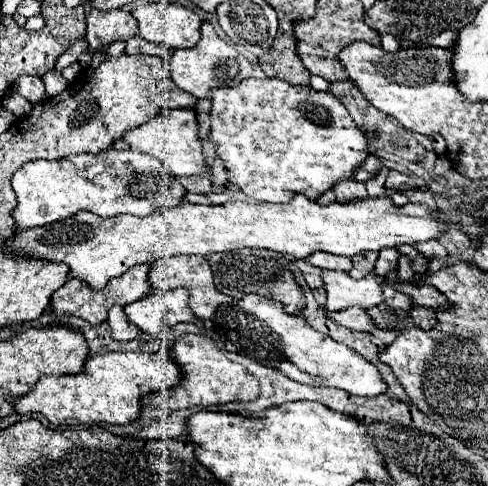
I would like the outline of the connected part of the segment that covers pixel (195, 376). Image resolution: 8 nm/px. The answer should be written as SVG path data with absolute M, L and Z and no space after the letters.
M186 333L174 341L174 347L170 349L170 357L180 367L182 379L172 389L162 389L156 393L150 393L142 399L142 405L152 407L168 407L168 409L184 409L184 407L210 407L210 405L222 405L230 401L254 401L260 393L258 381L238 363L230 361L216 343L206 335L194 335Z

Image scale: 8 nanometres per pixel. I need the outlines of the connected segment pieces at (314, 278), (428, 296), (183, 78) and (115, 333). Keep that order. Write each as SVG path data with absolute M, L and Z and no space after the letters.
M304 259L296 261L296 265L298 265L298 269L302 271L302 275L304 275L304 279L306 279L306 283L308 283L310 289L316 289L316 287L322 287L322 285L324 285L324 281L322 281L322 269L310 265L310 263L304 261Z
M402 283L402 285L398 285L398 289L404 291L404 293L408 293L416 305L430 307L430 309L448 309L448 307L452 307L446 301L444 293L440 293L432 285L420 285L420 283L418 285L410 285L410 283Z
M208 21L202 23L200 33L202 33L202 39L198 41L196 47L178 49L174 51L170 59L170 73L172 73L174 83L180 89L194 95L196 99L204 99L204 97L210 97L210 89L220 87L220 85L232 87L252 75L252 63L244 57L244 53L240 53L234 45L222 41Z
M114 305L108 313L108 325L112 329L112 339L116 341L132 341L138 337L138 327L126 317L122 305Z

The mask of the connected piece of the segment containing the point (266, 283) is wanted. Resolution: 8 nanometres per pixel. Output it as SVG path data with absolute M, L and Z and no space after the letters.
M236 249L230 253L212 253L208 257L216 289L240 299L248 293L256 293L262 297L272 297L284 305L284 309L292 315L300 315L304 309L304 291L296 283L294 273L288 269L288 261L280 253L272 253L270 249Z

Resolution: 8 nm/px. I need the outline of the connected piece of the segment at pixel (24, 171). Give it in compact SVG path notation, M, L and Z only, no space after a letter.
M112 147L98 155L82 153L60 161L37 159L28 162L12 177L12 189L18 201L12 213L16 229L50 225L82 209L100 217L114 217L120 213L150 215L156 207L180 205L186 195L186 189L178 183L178 179L154 157L136 149L116 151Z

